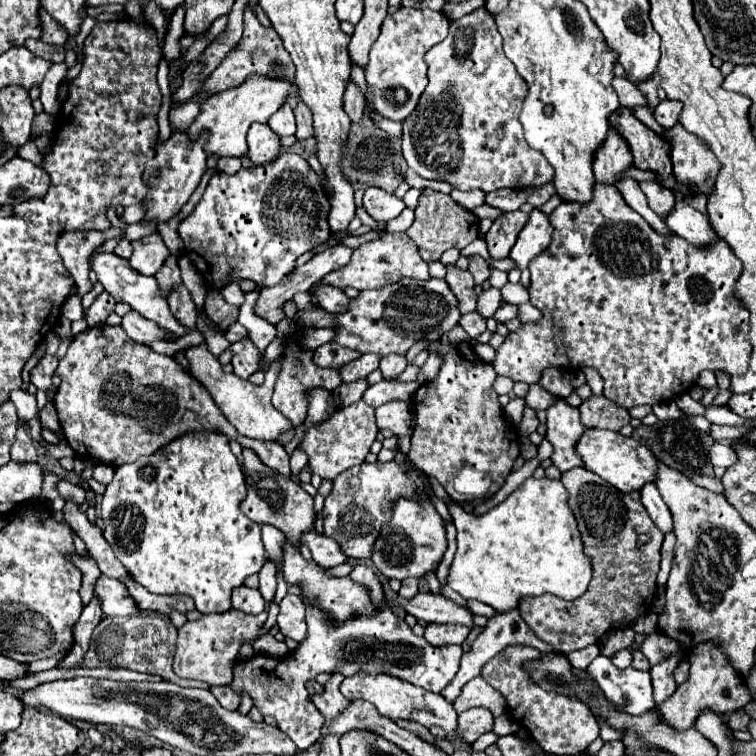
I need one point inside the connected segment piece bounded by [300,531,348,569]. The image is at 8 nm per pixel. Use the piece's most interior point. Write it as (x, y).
(326, 552)

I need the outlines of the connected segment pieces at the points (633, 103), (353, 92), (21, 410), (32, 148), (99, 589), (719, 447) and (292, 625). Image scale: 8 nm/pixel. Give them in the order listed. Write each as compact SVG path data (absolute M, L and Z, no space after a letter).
M616 77L612 81L612 85L614 85L616 93L618 93L620 105L624 105L624 107L638 107L638 105L640 107L648 107L646 97L638 91L638 87L634 83L630 83L630 81L622 79L622 77Z
M348 79L346 91L344 91L344 111L346 111L346 115L350 117L352 123L358 123L364 115L364 109L366 109L366 99L364 99L360 87L352 79Z
M12 391L10 399L14 399L20 419L40 419L40 411L36 407L36 399L28 391Z
M31 140L18 150L17 155L22 159L31 161L38 166L41 166L42 164L43 155L39 152L35 143Z
M100 575L94 583L94 597L100 601L102 613L108 617L140 613L140 609L134 609L134 601L126 597L126 587L118 579Z
M714 443L712 449L710 449L710 461L712 461L714 467L728 469L728 467L732 467L738 461L738 457L736 457L732 447L728 447L724 443Z
M284 597L278 613L278 627L284 637L290 637L298 643L306 639L306 619L304 619L304 603L300 597Z

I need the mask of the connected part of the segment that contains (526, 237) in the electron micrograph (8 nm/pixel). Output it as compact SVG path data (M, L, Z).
M534 209L530 213L528 225L520 231L518 241L510 251L510 259L516 263L518 269L526 269L528 263L550 245L550 237L552 229L548 215L544 215L540 209Z

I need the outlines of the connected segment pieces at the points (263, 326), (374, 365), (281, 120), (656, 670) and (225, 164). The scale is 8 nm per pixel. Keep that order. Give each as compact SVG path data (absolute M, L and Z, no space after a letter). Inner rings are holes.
M256 287L256 291L246 295L244 305L240 307L238 323L242 323L250 331L250 341L260 349L260 353L264 353L268 343L276 337L276 327L270 325L268 321L262 321L260 317L254 317L252 307L254 307L254 301L258 299L258 291L260 291L260 287Z
M374 353L362 355L360 359L345 364L340 369L343 382L349 383L359 378L366 377L379 367L380 356Z
M286 99L286 103L270 117L268 125L270 125L272 131L278 133L280 137L284 137L284 135L294 135L294 133L296 133L296 123L294 123L294 113L292 113L292 103L290 103L290 99Z
M672 655L672 657L666 657L664 661L656 663L656 665L650 669L656 703L666 701L666 699L676 691L674 669L676 669L684 659L686 659L686 655Z
M223 157L218 160L216 168L219 172L233 175L237 173L242 167L240 158L236 157Z

